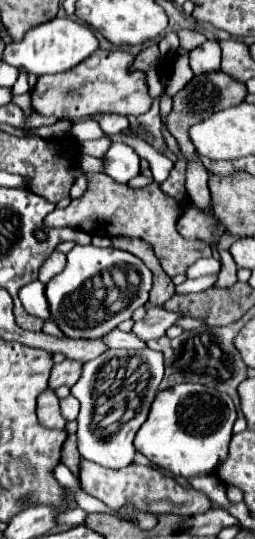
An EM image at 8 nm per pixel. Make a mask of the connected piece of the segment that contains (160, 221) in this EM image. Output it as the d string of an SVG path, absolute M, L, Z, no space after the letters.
M89 173L87 177L89 177L87 193L79 201L71 201L69 207L55 209L53 213L49 213L45 217L47 227L71 227L101 237L141 239L153 249L163 271L169 277L185 273L197 259L211 255L211 249L207 251L205 241L193 241L179 235L177 221L183 213L183 205L177 199L165 195L155 181L147 187L131 189L129 185L119 185L111 181L105 173Z

